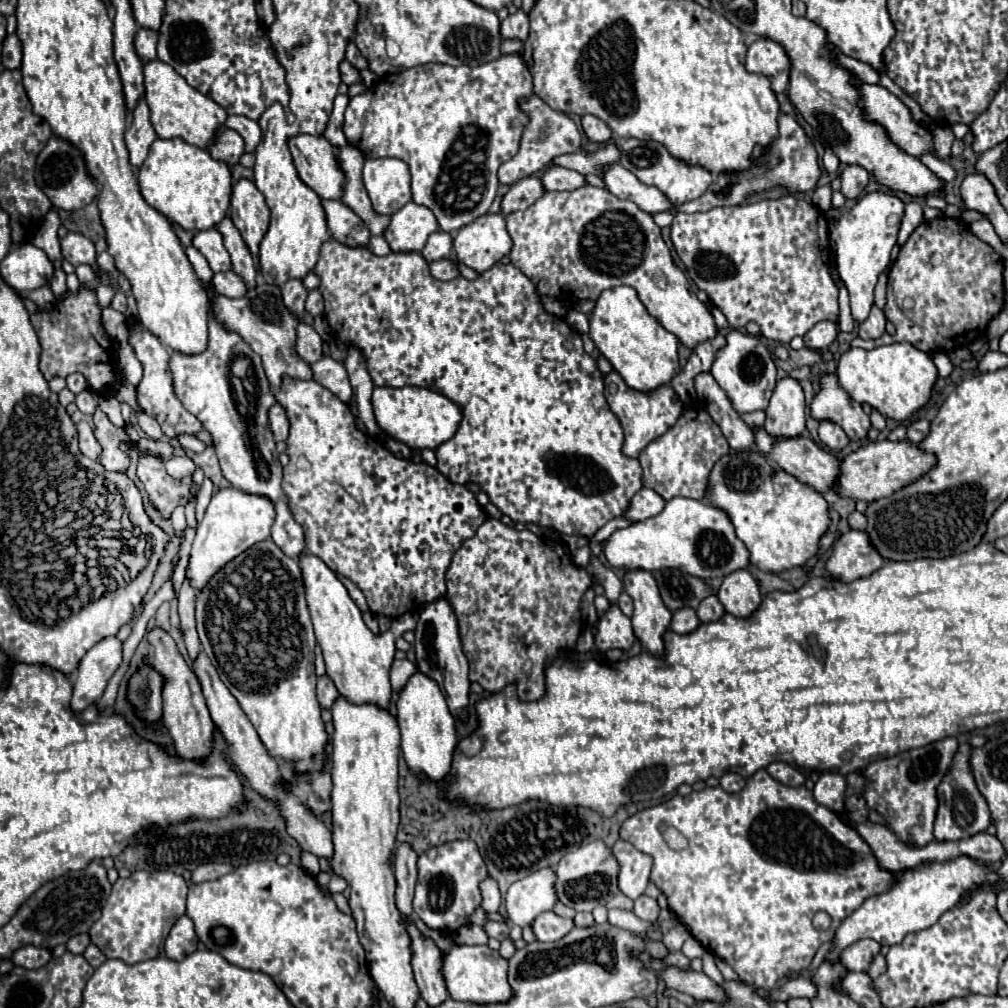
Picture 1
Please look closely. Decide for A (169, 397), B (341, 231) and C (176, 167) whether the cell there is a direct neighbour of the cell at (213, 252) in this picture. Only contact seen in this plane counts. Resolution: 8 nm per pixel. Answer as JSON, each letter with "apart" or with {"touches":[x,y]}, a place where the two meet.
{"A":"apart","B":"apart","C":{"touches":[205,229]}}

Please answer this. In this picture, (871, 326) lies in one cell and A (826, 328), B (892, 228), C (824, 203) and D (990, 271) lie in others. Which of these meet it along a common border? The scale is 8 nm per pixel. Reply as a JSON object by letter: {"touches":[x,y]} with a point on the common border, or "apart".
{"A":"apart","B":{"touches":[868,315]},"C":"apart","D":{"touches":[871,339]}}

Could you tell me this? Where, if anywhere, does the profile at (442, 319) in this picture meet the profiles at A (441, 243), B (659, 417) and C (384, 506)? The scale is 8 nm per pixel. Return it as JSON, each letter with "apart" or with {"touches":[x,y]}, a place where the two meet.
{"A":{"touches":[424,258]},"B":{"touches":[618,421]},"C":{"touches":[448,479]}}

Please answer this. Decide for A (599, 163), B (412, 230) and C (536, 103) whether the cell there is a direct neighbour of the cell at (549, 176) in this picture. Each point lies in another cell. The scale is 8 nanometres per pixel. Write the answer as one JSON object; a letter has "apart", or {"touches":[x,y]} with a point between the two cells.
{"A":{"touches":[569,168]},"B":"apart","C":{"touches":[544,169]}}

